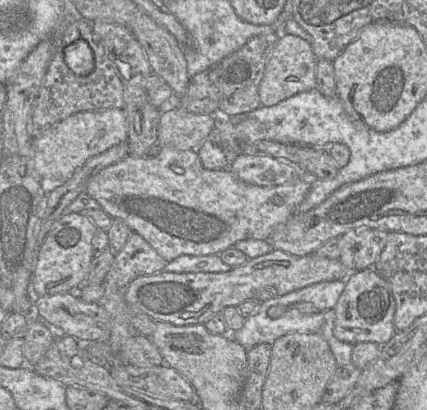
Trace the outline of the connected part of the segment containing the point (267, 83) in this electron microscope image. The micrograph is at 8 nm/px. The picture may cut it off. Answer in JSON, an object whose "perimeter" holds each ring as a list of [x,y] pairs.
{"perimeter":[[[283,33],[280,35],[266,63],[264,75],[258,87],[258,94],[263,107],[279,102],[316,86],[316,57],[310,43],[298,36]]]}

